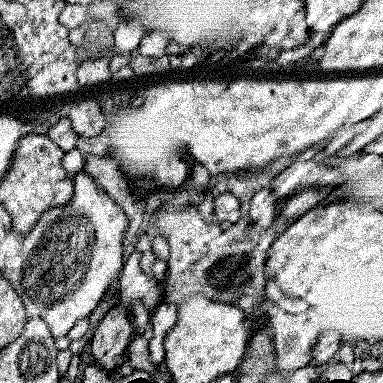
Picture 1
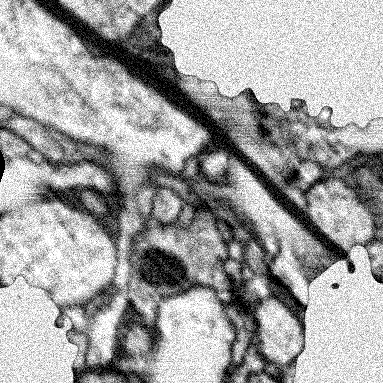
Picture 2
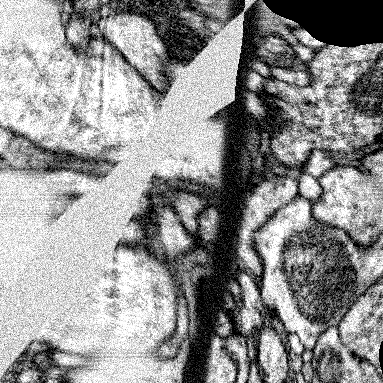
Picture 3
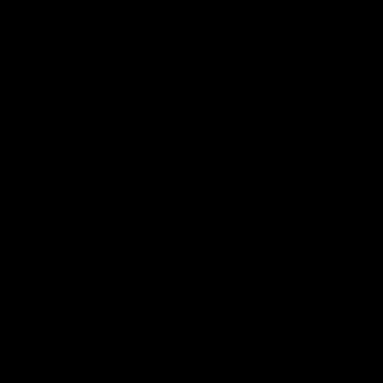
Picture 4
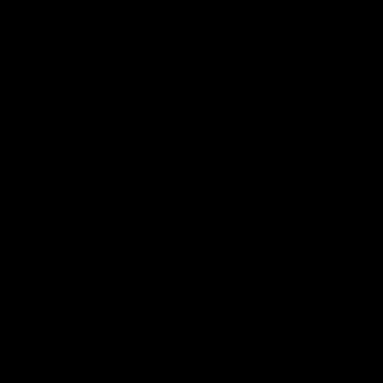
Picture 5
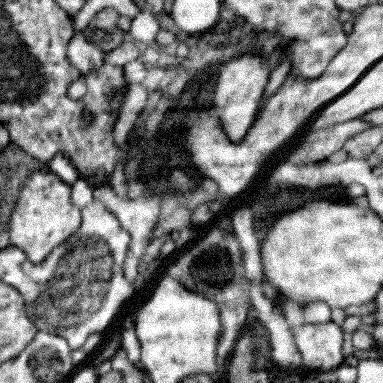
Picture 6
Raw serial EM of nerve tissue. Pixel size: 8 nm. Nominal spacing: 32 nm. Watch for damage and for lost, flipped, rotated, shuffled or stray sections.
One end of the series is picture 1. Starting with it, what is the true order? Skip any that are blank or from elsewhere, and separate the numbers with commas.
1, 3, 2, 6

